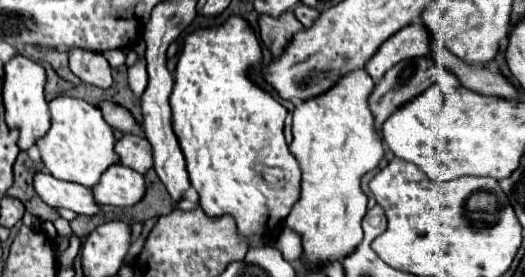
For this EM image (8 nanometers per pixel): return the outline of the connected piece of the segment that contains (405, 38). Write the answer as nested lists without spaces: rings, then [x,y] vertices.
[[[411,24],[393,34],[387,42],[381,44],[381,48],[375,52],[375,56],[367,62],[367,74],[373,80],[381,80],[383,74],[407,58],[419,58],[429,54],[429,32],[423,30],[421,24]]]

